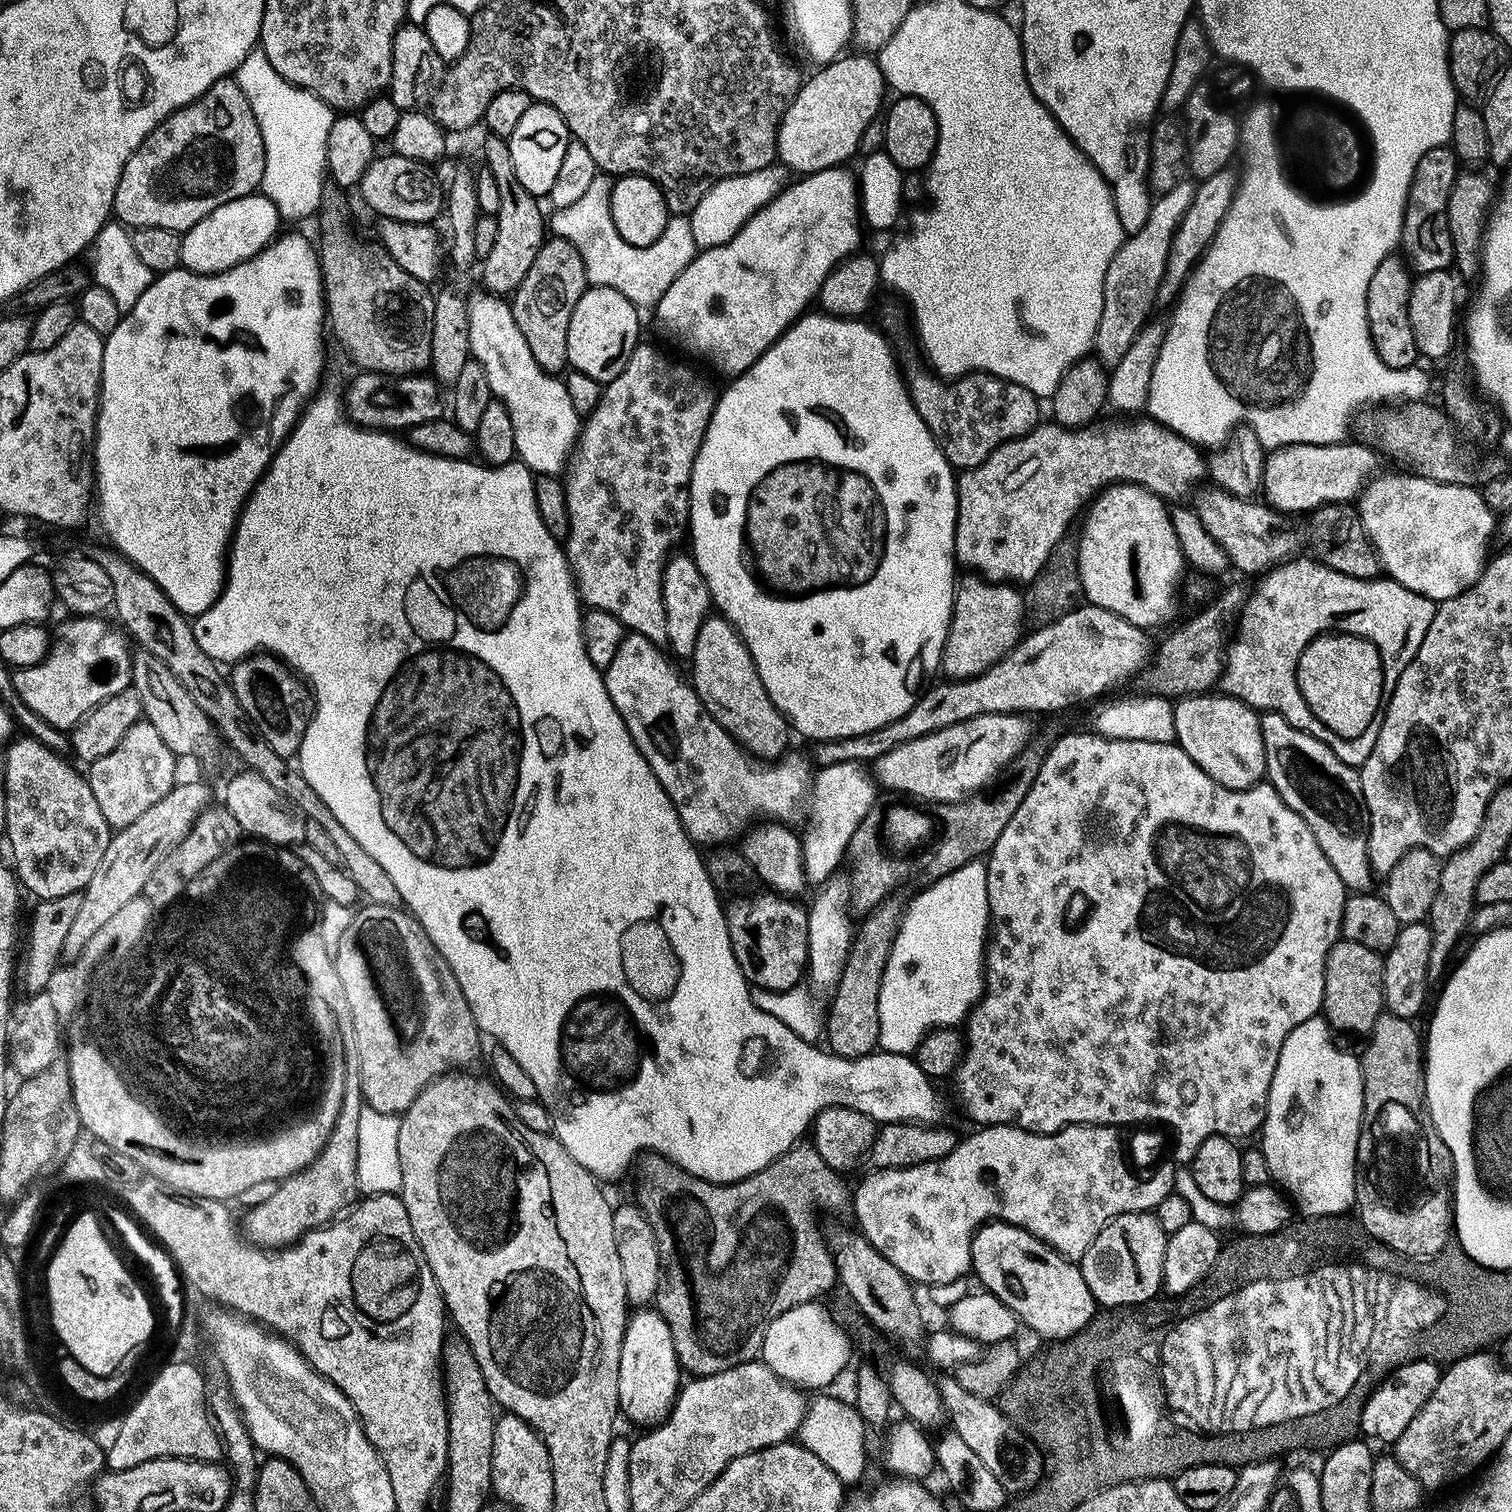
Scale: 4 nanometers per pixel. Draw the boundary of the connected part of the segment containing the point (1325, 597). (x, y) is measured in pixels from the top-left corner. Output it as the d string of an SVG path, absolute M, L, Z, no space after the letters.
M1293 558L1271 569L1261 579L1265 580L1257 586L1256 593L1252 592L1247 597L1247 603L1238 616L1240 633L1237 634L1236 641L1233 644L1231 641L1226 648L1223 675L1219 680L1218 688L1223 695L1240 699L1261 713L1277 712L1279 716L1286 718L1286 722L1290 722L1292 728L1302 730L1306 734L1326 742L1326 746L1330 746L1330 750L1334 750L1334 754L1338 754L1338 758L1342 758L1342 762L1359 766L1366 762L1366 758L1370 758L1370 754L1378 742L1378 732L1358 732L1358 736L1362 736L1366 740L1342 742L1340 738L1336 738L1328 730L1324 730L1308 714L1308 710L1304 706L1306 694L1298 692L1298 658L1301 657L1301 651L1309 645L1314 637L1318 637L1324 632L1334 634L1334 638L1344 638L1348 634L1366 638L1368 642L1374 644L1372 648L1380 660L1380 666L1386 670L1386 676L1390 680L1390 690L1393 691L1402 670L1406 670L1406 666L1414 658L1414 654L1418 654L1418 646L1422 646L1422 638L1426 638L1426 630L1430 630L1430 622L1436 613L1437 601L1407 589L1396 580L1389 578L1359 580L1331 569L1316 558L1300 559Z

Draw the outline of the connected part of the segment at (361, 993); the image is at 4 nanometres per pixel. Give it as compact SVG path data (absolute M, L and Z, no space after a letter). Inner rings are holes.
M371 902L365 903L355 915L343 925L344 933L334 940L334 963L335 969L346 990L347 1003L350 1006L351 1017L354 1018L354 1031L358 1040L359 1061L361 1063L361 1094L365 1105L379 1112L385 1112L391 1116L402 1114L422 1094L424 1087L432 1080L437 1080L445 1072L464 1070L480 1056L480 1040L482 1033L470 1006L466 1002L466 994L462 994L462 986L458 986L458 978L450 970L450 966L442 958L442 954L434 946L434 942L426 934L426 930L411 912L403 907L392 905L378 905Z

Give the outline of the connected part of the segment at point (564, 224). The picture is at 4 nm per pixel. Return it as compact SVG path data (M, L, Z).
M587 192L574 206L555 209L548 218L551 233L571 242L581 254L589 285L616 289L637 309L653 309L698 251L689 217L671 215L654 243L646 248L638 247L626 242L618 233L609 201L592 201L593 198L593 193Z

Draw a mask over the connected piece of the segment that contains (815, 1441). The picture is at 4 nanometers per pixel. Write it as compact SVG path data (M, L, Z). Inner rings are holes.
M820 1394L809 1403L798 1433L799 1443L815 1454L845 1485L851 1486L864 1472L866 1425L855 1407L844 1400Z

